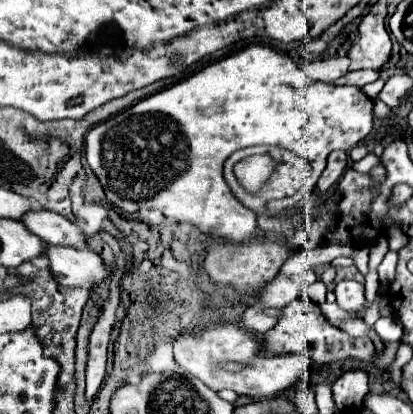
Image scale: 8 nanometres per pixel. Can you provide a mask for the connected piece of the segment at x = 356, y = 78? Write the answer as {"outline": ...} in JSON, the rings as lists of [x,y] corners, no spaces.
{"outline":[[[360,70],[360,72],[348,72],[346,76],[338,78],[336,84],[348,84],[348,86],[358,86],[364,88],[368,82],[374,82],[380,78],[378,70]]]}

